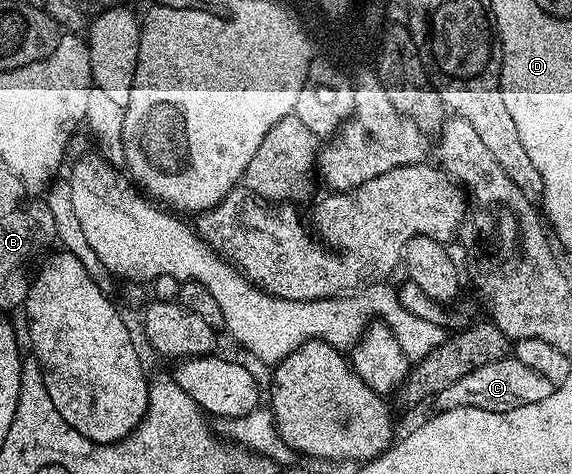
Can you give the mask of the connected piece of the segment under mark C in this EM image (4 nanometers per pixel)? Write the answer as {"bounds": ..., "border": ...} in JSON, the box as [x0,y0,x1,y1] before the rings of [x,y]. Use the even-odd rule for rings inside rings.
{"bounds":[433,355,552,413],"border":[[[514,355],[502,357],[497,363],[485,363],[485,367],[477,367],[477,371],[469,371],[462,379],[457,379],[445,391],[441,391],[433,399],[436,410],[460,409],[461,407],[477,407],[481,411],[504,413],[517,407],[526,407],[529,403],[541,403],[541,399],[549,399],[552,385],[545,375],[537,375],[537,371],[525,367]]]}

